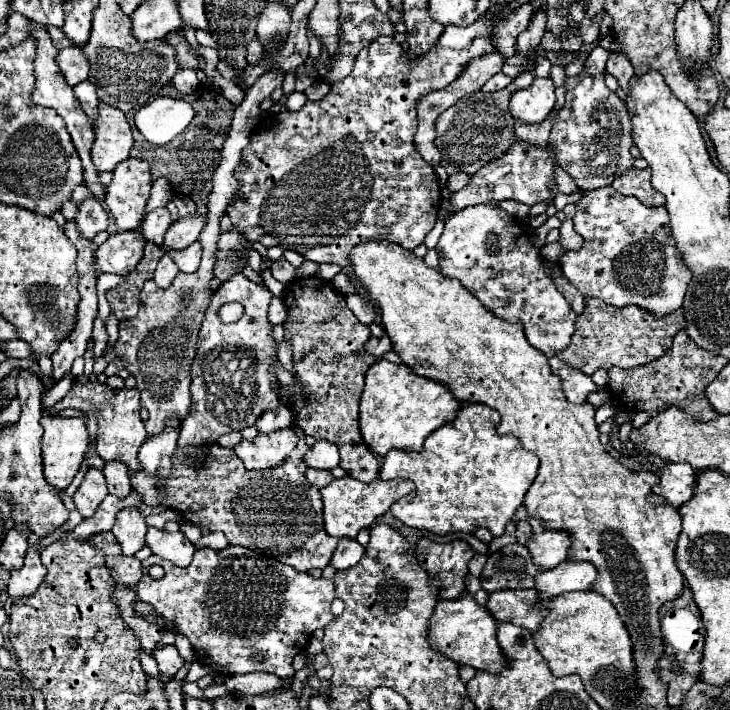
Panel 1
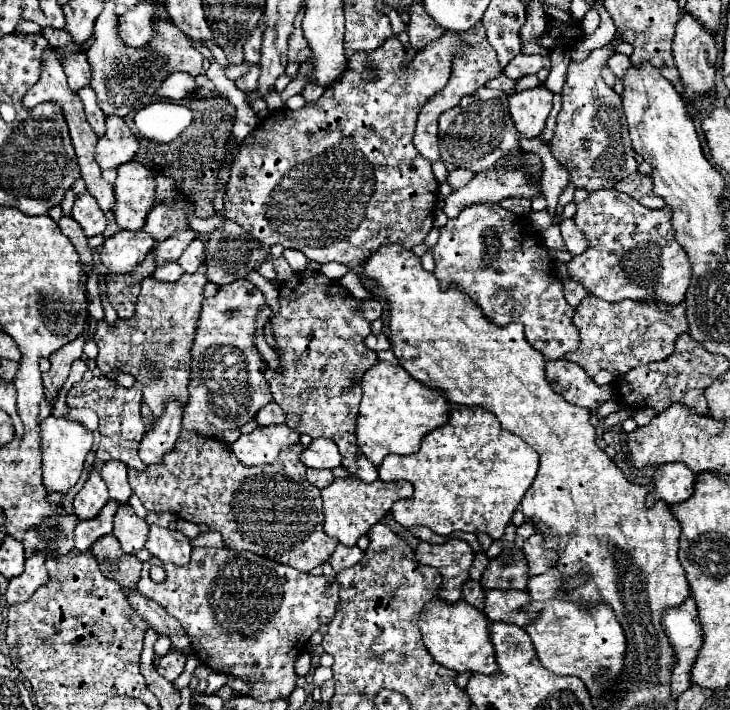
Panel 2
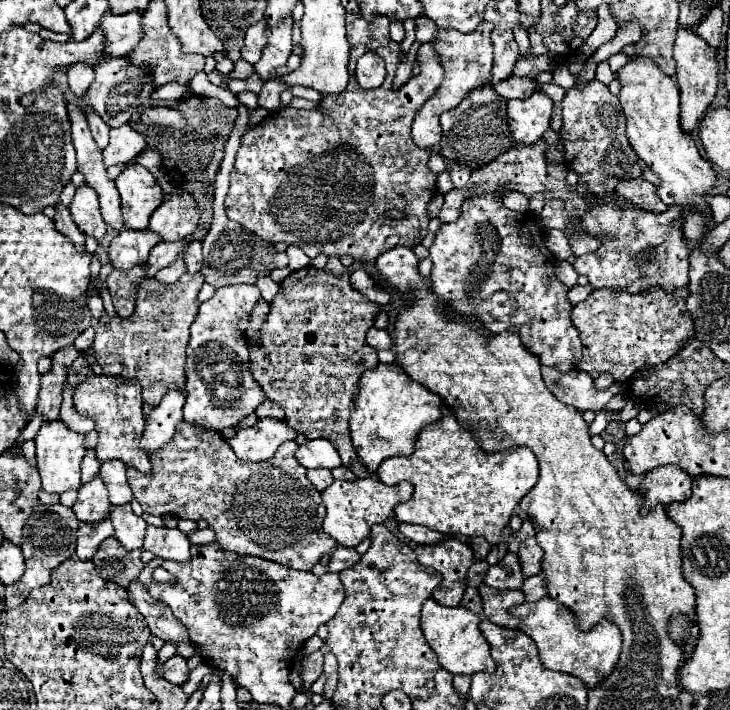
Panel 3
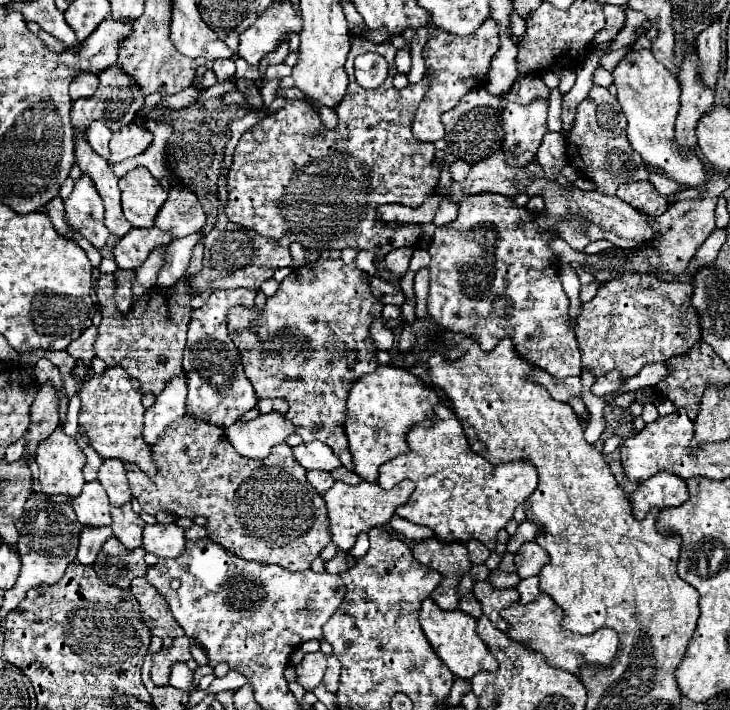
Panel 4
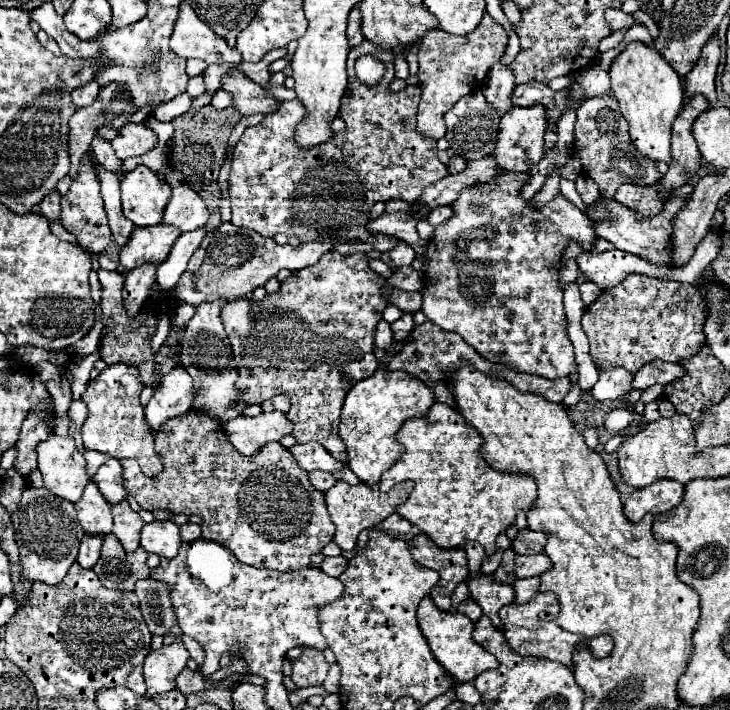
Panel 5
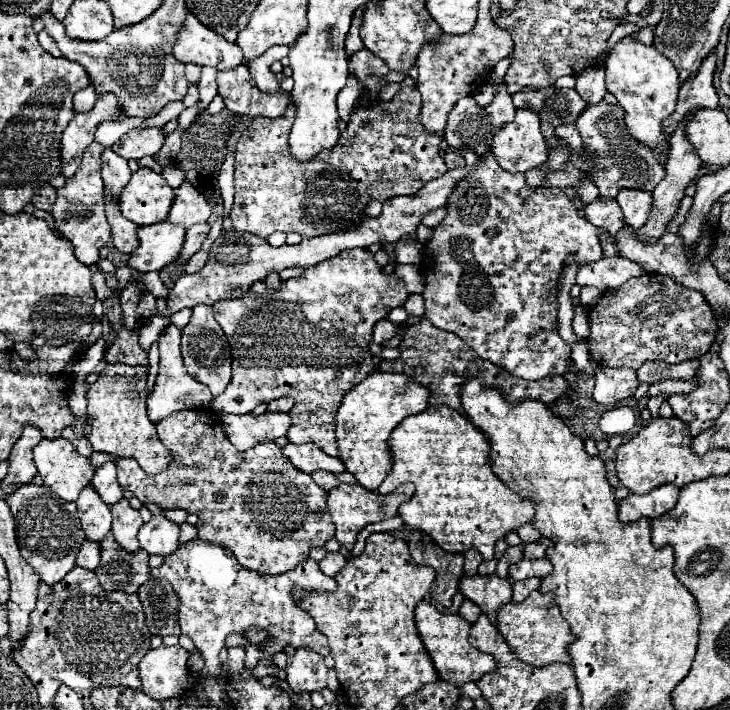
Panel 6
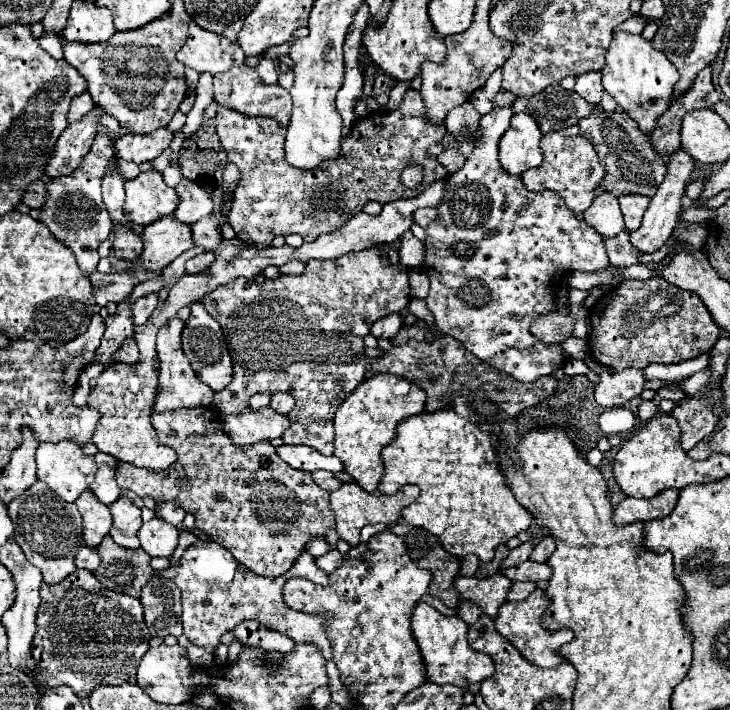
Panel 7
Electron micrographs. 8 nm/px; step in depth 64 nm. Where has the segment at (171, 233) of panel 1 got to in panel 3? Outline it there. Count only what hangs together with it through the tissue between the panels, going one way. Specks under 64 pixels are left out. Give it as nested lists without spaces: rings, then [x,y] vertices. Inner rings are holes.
[[[188,238],[176,240],[176,242],[158,242],[158,244],[150,250],[150,258],[148,258],[148,262],[146,262],[146,264],[148,264],[148,268],[146,268],[146,278],[154,278],[154,274],[156,274],[160,268],[166,268],[168,264],[172,264],[186,242],[188,242]]]

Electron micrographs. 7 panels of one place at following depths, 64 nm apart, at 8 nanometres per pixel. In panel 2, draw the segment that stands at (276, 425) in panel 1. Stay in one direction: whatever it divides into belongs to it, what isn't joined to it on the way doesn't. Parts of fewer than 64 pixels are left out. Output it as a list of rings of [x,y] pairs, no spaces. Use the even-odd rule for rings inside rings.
[[[266,404],[264,408],[260,408],[258,410],[258,416],[256,416],[256,420],[258,420],[258,424],[266,424],[266,426],[270,426],[270,424],[282,424],[284,422],[284,412],[282,412],[282,408],[278,408],[278,404]]]

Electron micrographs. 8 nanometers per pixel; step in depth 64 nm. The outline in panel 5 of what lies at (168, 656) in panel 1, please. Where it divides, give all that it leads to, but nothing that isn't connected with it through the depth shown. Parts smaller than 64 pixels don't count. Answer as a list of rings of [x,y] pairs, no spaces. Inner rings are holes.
[[[182,670],[182,674],[176,678],[176,688],[184,694],[190,694],[190,692],[200,692],[206,688],[206,682],[204,682],[204,676],[202,672],[192,672],[192,670]]]

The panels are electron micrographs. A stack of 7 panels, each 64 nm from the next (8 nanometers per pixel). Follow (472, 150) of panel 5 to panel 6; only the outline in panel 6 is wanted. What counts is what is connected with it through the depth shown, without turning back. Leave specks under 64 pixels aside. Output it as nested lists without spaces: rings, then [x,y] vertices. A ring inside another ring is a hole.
[[[472,96],[456,102],[448,114],[448,124],[444,128],[444,138],[450,150],[470,148],[478,156],[484,156],[492,144],[492,126],[484,108],[480,108]]]

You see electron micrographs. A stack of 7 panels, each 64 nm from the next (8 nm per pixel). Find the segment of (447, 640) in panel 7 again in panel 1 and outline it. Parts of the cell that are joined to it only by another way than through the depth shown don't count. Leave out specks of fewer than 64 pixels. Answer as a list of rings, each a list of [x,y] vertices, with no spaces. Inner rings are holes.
[[[464,592],[456,600],[440,600],[436,604],[434,614],[430,616],[428,640],[438,654],[454,660],[458,666],[470,666],[490,674],[498,674],[506,666],[506,662],[496,640],[496,626],[498,622],[492,618],[492,614]]]

